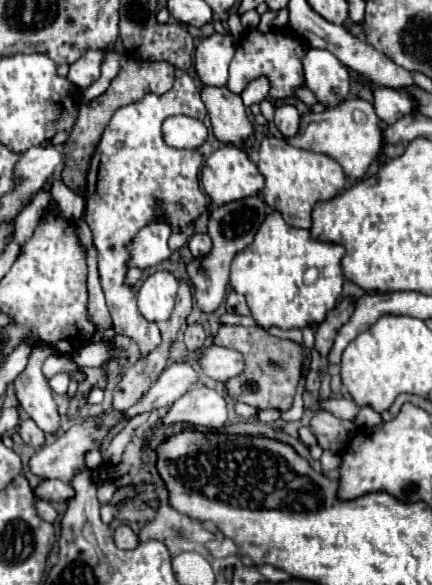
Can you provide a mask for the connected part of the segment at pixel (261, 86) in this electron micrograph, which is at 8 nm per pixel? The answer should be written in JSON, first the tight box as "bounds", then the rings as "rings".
{"bounds":[240,76,270,106],"rings":[[[262,76],[262,78],[256,78],[254,82],[250,82],[240,96],[244,100],[244,106],[252,106],[252,104],[260,104],[268,96],[268,92],[270,92],[270,84]]]}

